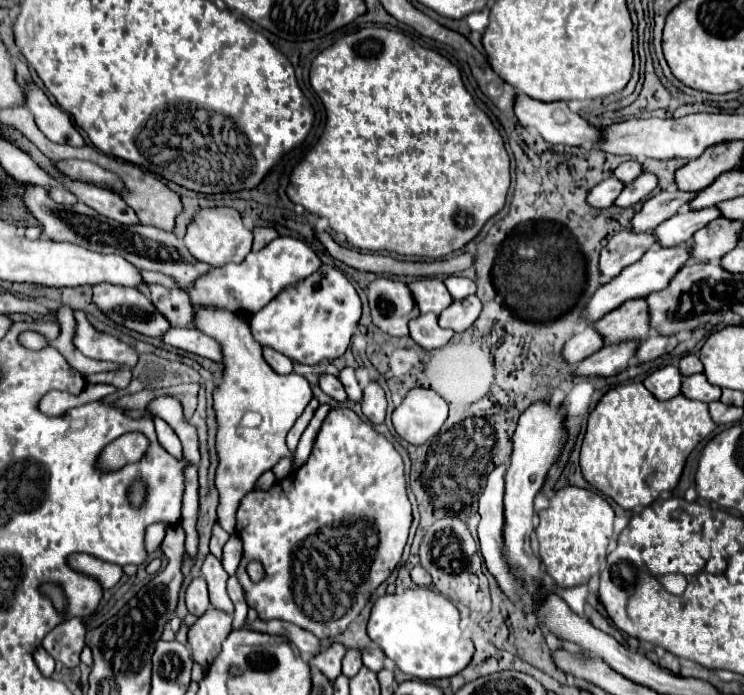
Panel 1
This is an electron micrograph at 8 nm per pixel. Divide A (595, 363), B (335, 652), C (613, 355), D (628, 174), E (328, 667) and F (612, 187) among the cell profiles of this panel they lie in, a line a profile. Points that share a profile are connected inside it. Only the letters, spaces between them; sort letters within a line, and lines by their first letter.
A C
B E
D
F

